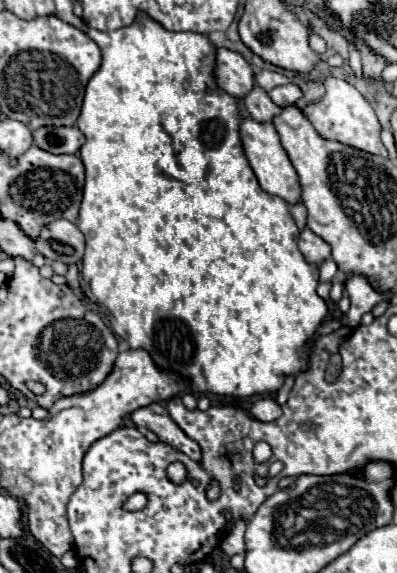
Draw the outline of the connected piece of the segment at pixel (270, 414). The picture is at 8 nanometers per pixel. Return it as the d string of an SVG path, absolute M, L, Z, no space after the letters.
M270 395L270 397L264 397L258 403L254 403L250 413L260 421L274 421L274 419L278 419L282 415L282 409L276 403L276 397Z

